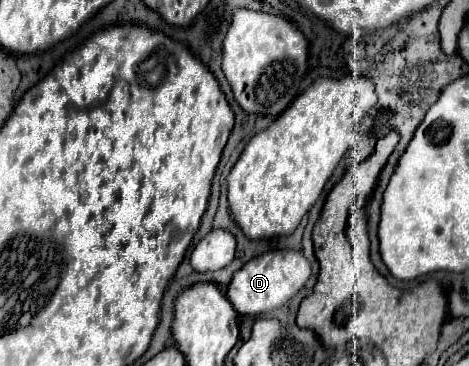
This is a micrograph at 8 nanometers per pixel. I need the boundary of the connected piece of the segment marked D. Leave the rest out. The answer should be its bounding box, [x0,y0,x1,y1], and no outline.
[227,250,311,316]

